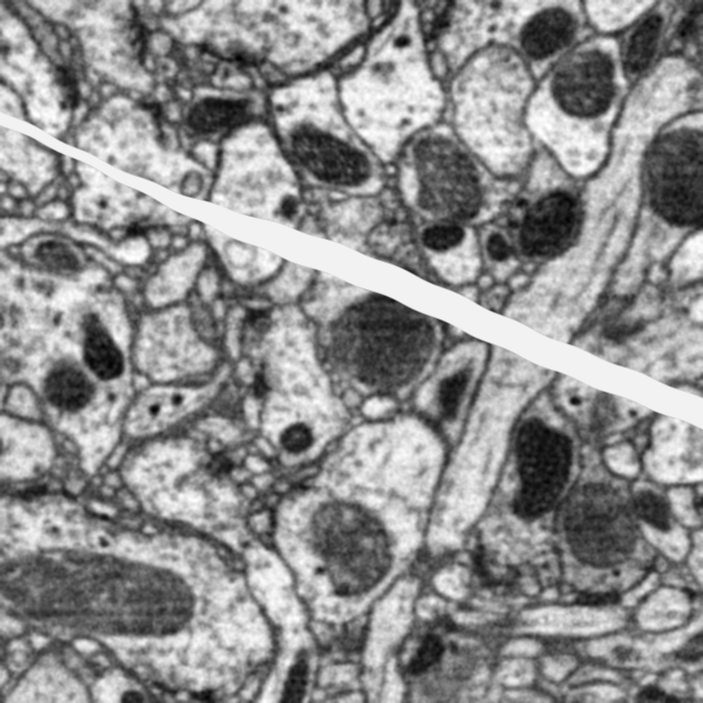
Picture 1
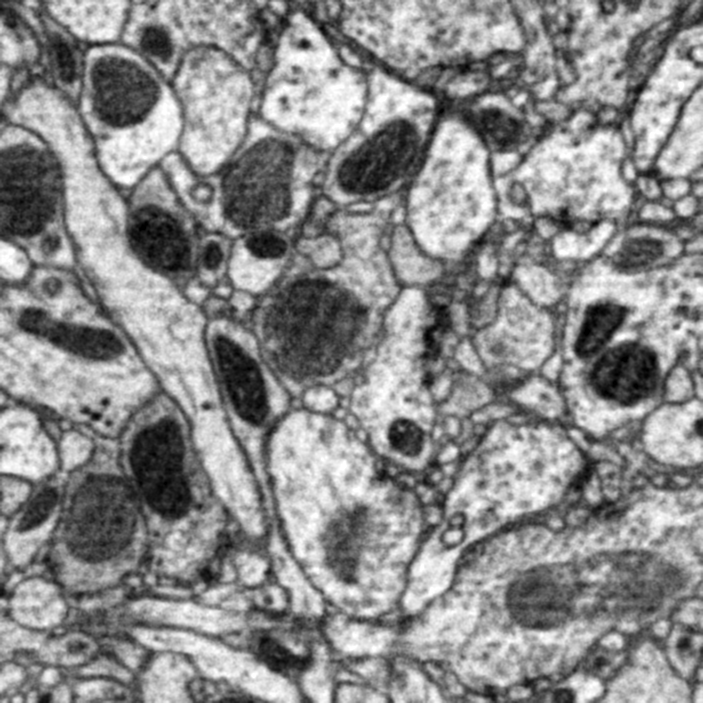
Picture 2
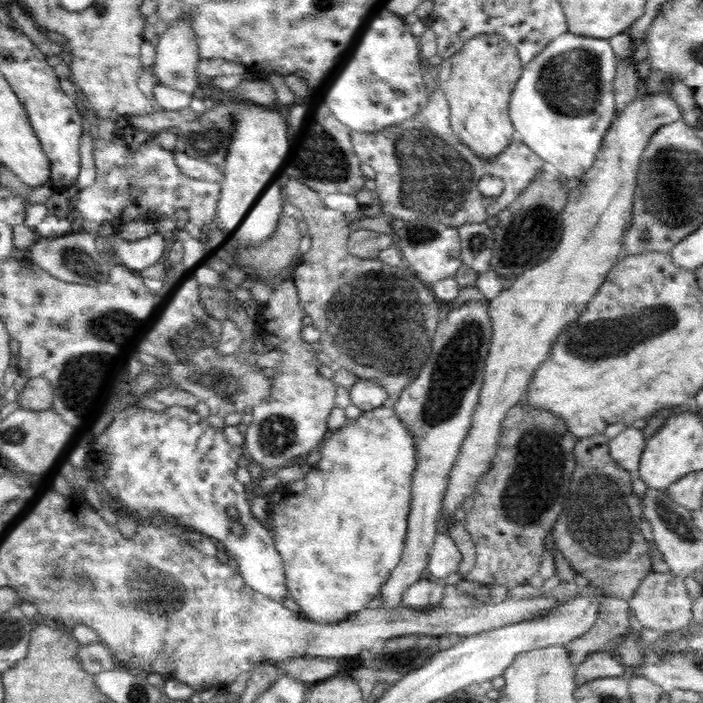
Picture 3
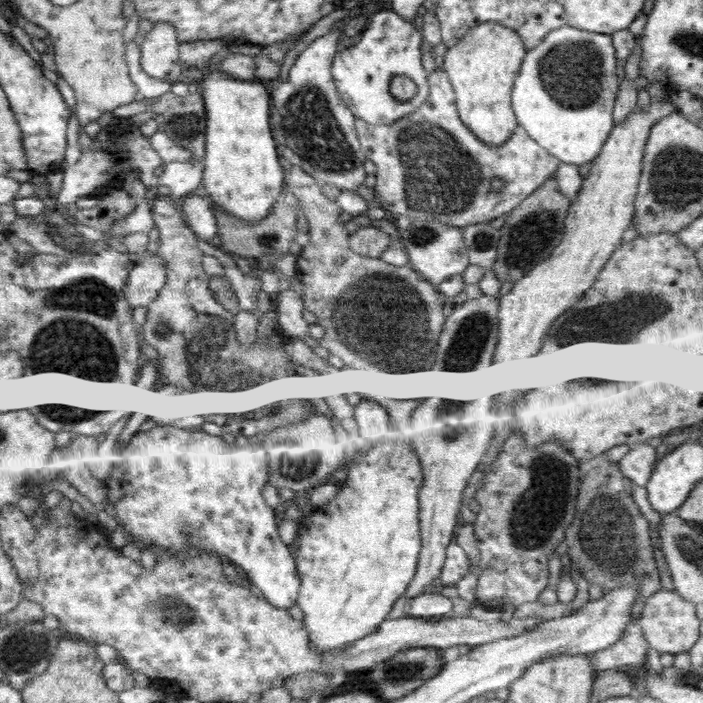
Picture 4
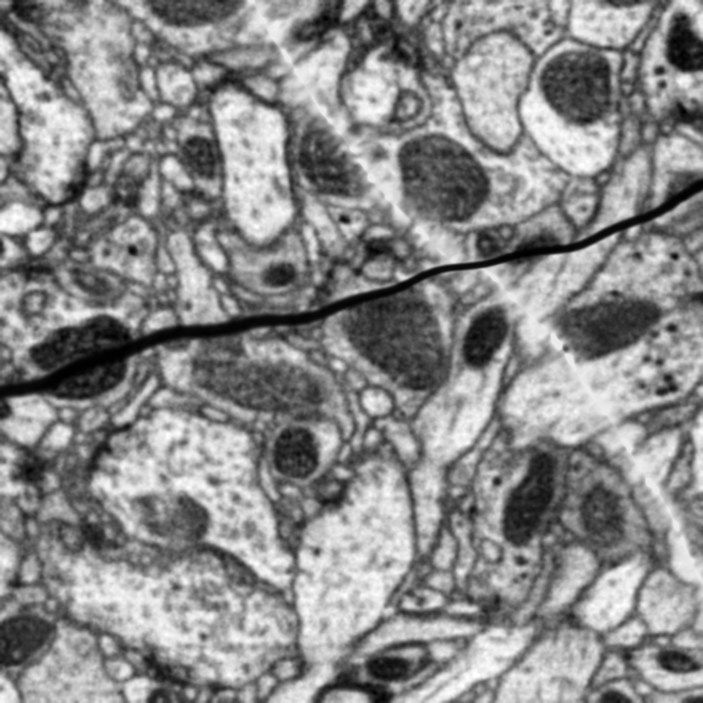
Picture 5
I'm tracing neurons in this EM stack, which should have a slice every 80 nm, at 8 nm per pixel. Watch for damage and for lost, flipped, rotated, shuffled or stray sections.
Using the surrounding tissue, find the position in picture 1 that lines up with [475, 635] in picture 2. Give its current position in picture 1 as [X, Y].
[224, 641]

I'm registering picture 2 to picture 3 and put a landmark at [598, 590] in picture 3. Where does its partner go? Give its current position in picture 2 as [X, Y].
[102, 591]

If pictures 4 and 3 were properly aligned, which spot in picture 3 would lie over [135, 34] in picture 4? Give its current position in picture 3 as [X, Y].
[151, 44]

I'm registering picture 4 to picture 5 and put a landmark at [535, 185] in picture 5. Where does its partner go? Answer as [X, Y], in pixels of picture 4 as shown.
[529, 170]

